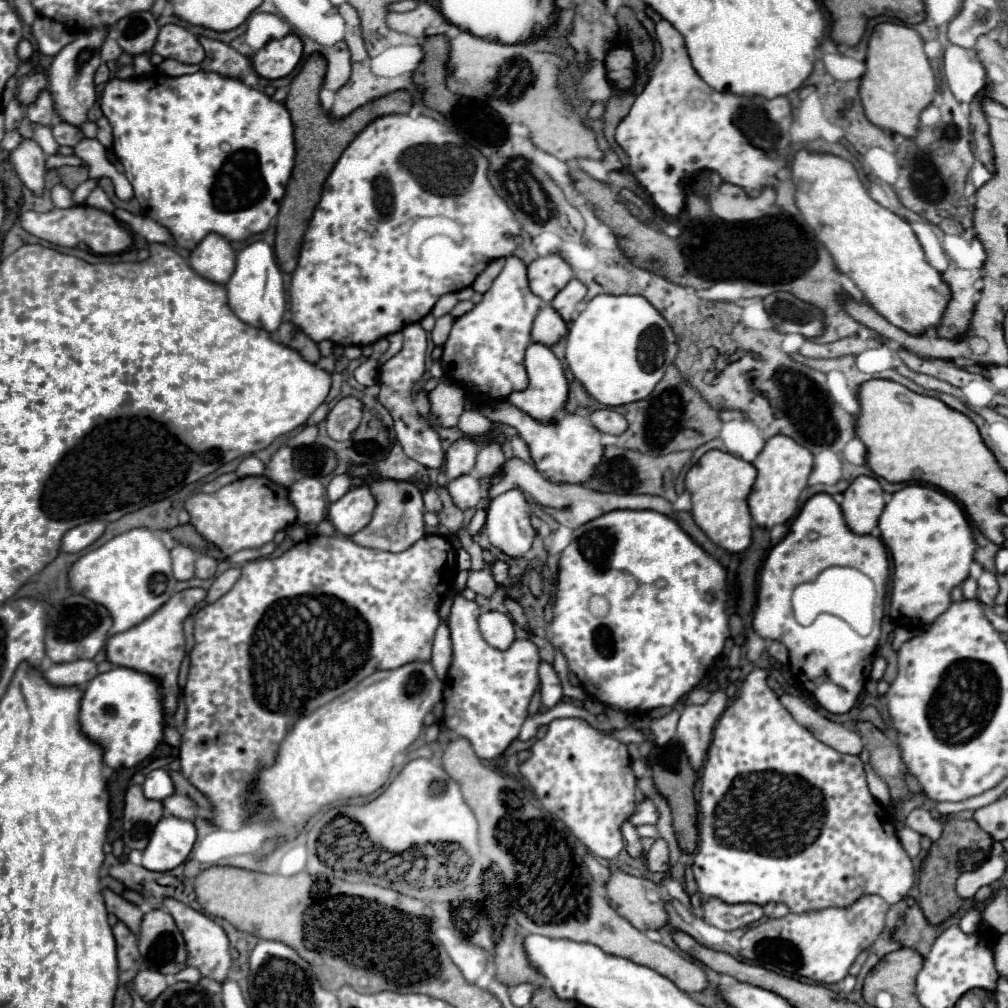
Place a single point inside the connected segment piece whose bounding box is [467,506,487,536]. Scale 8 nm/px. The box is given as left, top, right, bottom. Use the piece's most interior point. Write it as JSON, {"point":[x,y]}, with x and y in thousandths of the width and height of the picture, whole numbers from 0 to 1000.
{"point":[474,516]}

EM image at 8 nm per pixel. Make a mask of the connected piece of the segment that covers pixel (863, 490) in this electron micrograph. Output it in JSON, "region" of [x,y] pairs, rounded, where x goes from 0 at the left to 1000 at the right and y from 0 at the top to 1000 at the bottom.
{"region":[[[852,472],[836,488],[834,506],[848,530],[864,530],[876,508],[876,484],[866,472]]]}

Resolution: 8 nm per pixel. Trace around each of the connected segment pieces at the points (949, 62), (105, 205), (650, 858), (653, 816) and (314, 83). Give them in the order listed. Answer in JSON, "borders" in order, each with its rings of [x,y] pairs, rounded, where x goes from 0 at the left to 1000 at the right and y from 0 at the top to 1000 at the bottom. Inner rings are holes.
{"borders":[[[[941,44],[936,54],[936,71],[945,95],[951,101],[963,101],[977,85],[977,67],[965,48]]],[[[94,187],[94,188],[88,192],[86,202],[88,202],[88,204],[92,204],[92,206],[98,206],[98,208],[102,208],[102,210],[108,210],[108,212],[112,212],[112,210],[114,210],[112,200],[106,196],[106,192],[104,192],[100,187]]],[[[652,831],[646,843],[640,847],[640,859],[644,865],[662,865],[664,863],[664,841],[662,835]]],[[[642,792],[636,798],[632,798],[630,808],[626,810],[626,817],[628,819],[634,819],[634,817],[650,817],[652,815],[652,810],[654,810],[654,806],[652,806],[650,798]]],[[[307,56],[297,73],[289,81],[289,89],[283,99],[283,107],[289,113],[289,121],[293,127],[293,167],[281,196],[281,202],[275,212],[275,234],[273,234],[273,254],[275,262],[281,270],[291,270],[297,256],[297,244],[301,240],[301,232],[305,228],[305,220],[311,214],[311,208],[318,194],[318,183],[324,179],[328,167],[340,153],[340,147],[372,117],[384,115],[384,113],[404,113],[410,105],[408,93],[404,91],[390,91],[386,95],[380,95],[376,99],[370,99],[358,107],[354,107],[350,113],[328,119],[326,111],[322,111],[316,103],[316,89],[320,83],[324,62],[320,56]]]]}

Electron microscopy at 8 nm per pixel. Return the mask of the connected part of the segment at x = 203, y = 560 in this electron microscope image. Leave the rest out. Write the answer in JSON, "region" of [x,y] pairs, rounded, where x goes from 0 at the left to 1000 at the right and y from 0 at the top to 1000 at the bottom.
{"region":[[[199,552],[195,558],[193,558],[193,571],[195,573],[211,573],[213,571],[213,565],[215,565],[215,556],[213,554],[207,554],[207,552]]]}

